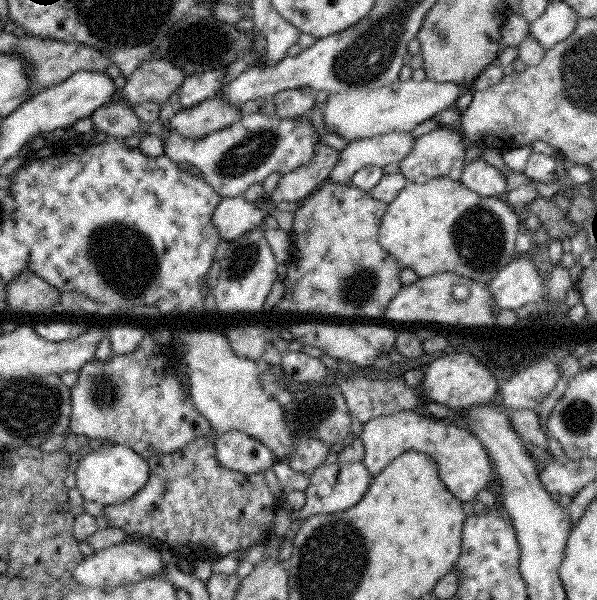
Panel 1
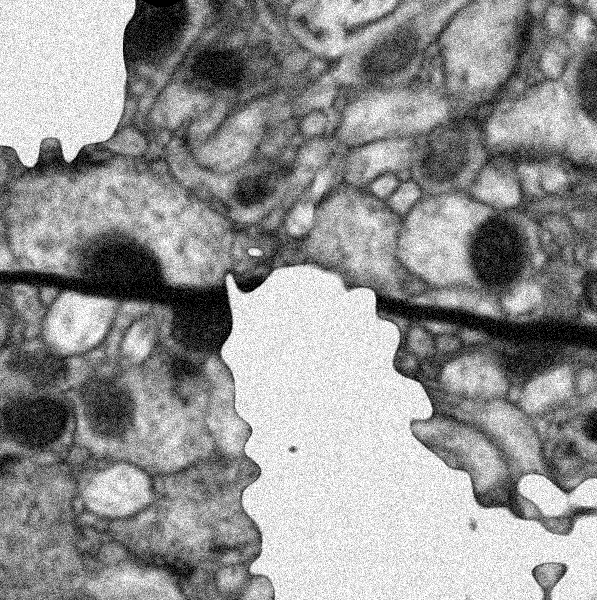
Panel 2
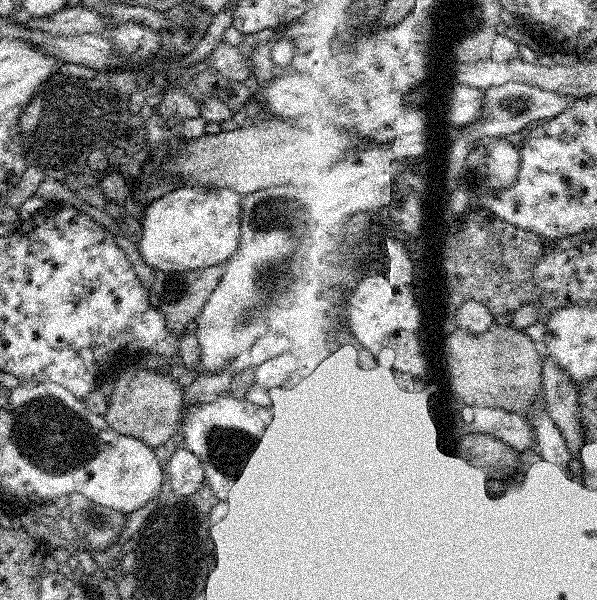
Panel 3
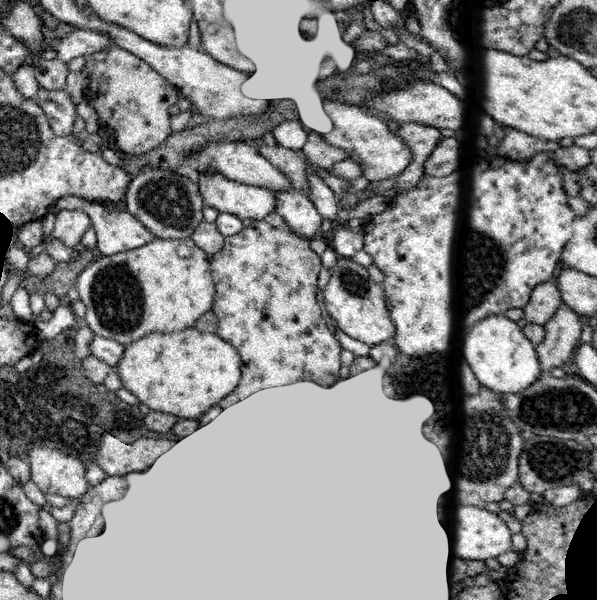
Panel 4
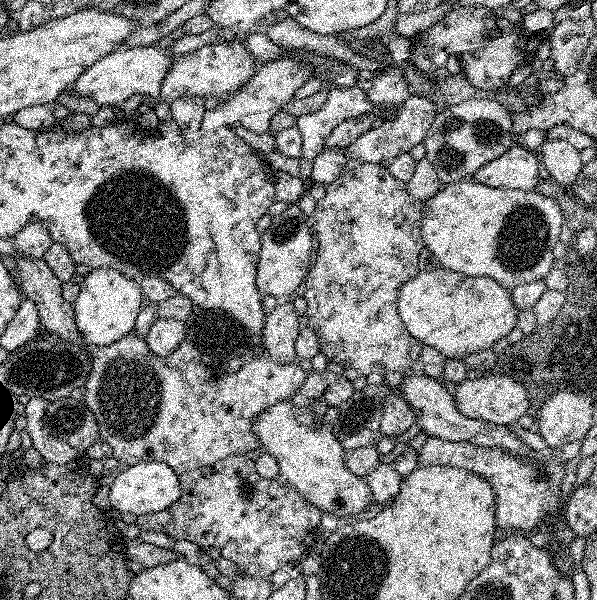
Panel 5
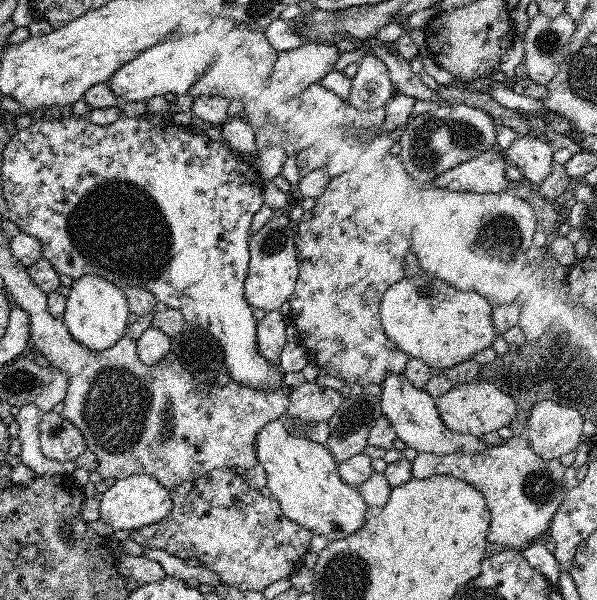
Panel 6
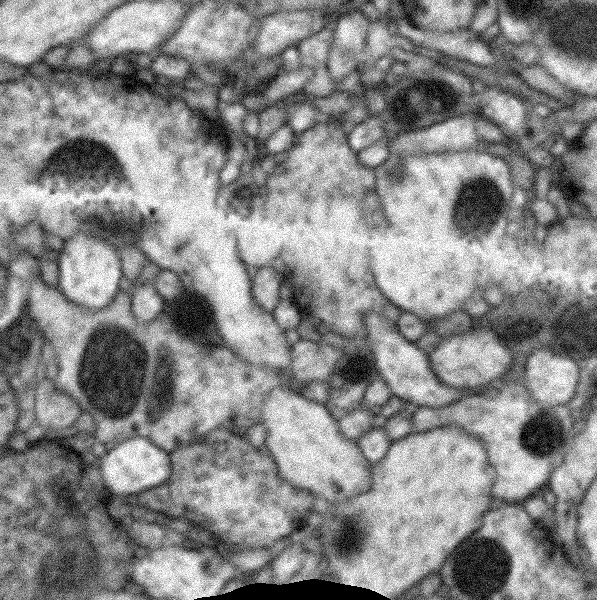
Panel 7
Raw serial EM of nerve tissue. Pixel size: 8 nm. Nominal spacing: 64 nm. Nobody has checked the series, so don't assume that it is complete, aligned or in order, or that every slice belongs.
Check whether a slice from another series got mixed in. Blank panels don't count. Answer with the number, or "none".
3

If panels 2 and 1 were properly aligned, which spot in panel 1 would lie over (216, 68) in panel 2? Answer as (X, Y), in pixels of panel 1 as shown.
(203, 42)

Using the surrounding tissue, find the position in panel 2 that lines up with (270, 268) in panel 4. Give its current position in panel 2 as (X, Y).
(345, 237)

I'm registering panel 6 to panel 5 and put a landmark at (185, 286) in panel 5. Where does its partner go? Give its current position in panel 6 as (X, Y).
(172, 299)

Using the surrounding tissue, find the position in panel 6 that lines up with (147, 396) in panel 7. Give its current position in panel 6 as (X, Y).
(151, 434)

